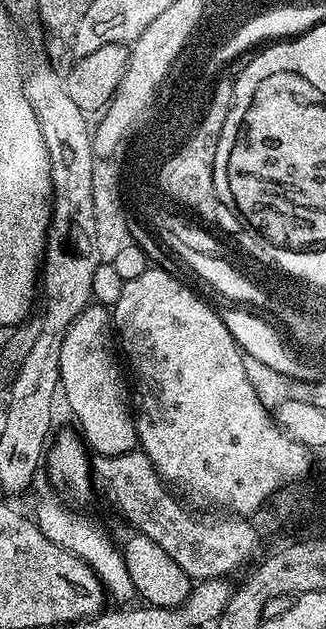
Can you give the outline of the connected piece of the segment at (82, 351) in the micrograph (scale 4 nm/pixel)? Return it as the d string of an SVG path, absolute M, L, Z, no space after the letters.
M91 304L66 331L60 353L60 389L81 425L79 428L87 446L102 456L120 456L135 450L138 444L137 420L132 414L130 387L117 358L111 312L101 304Z

